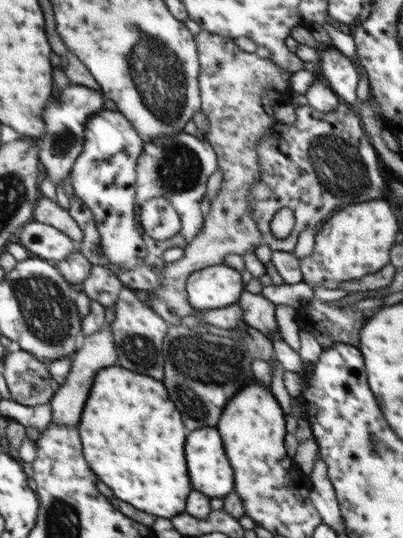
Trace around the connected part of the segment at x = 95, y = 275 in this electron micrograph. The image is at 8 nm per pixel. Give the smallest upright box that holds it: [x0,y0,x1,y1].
[79,265,123,308]

